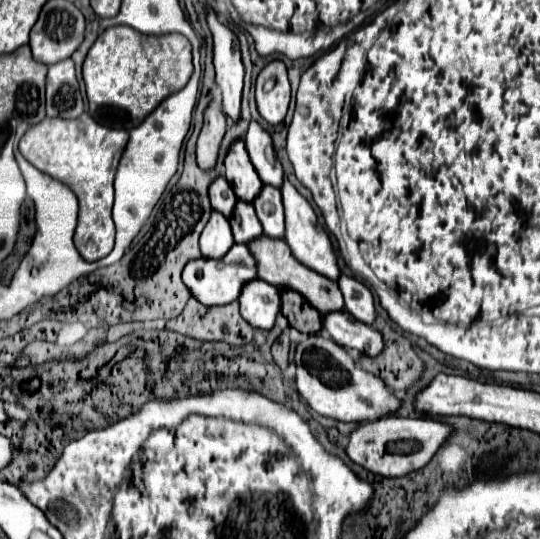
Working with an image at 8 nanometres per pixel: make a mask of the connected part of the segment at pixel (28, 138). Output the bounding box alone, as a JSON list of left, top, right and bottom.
[20,113,128,261]

